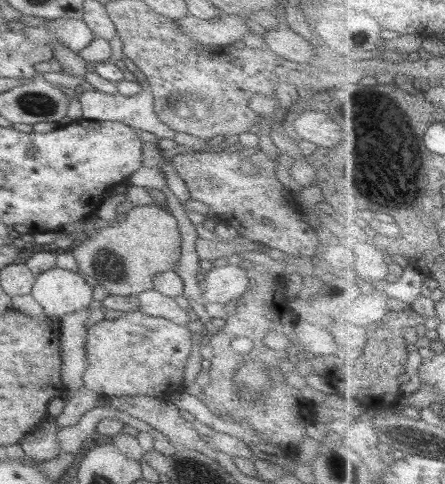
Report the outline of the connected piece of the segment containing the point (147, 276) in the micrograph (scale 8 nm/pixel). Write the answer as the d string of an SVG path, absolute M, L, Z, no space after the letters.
M165 202L161 204L142 205L125 212L124 217L117 217L107 227L90 231L77 239L70 247L70 254L78 264L78 272L93 278L95 282L113 296L129 296L152 288L152 276L173 267L180 257L181 239L177 231L175 217L167 210Z

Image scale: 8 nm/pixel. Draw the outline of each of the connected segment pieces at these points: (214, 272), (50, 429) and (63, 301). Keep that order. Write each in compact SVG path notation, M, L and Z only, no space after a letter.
M240 265L213 267L200 277L200 281L205 304L226 304L238 299L248 289L248 278Z
M47 413L31 432L20 438L19 445L24 456L39 462L55 458L60 453L58 429L55 419Z
M53 267L36 275L30 295L53 318L87 309L91 299L89 286L78 272Z

